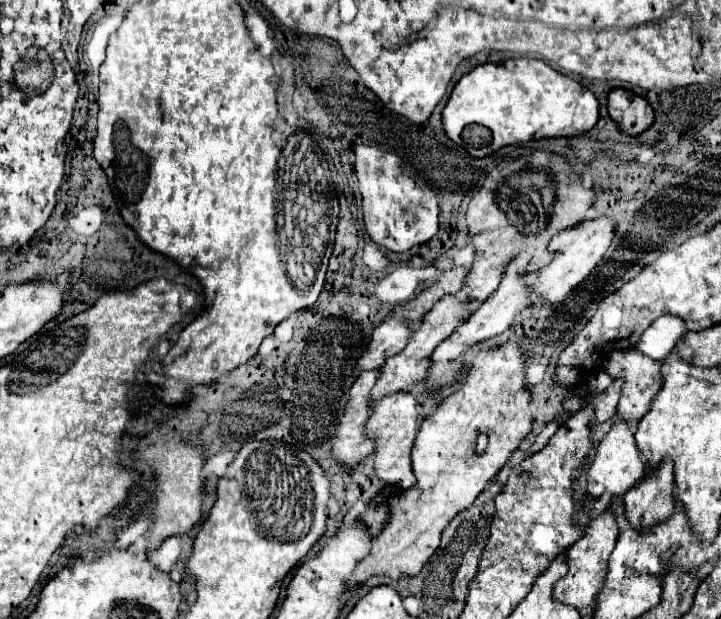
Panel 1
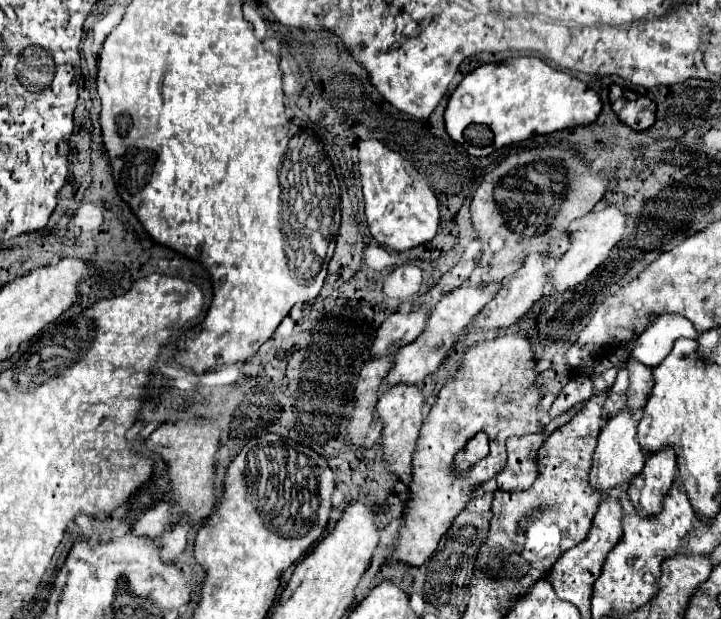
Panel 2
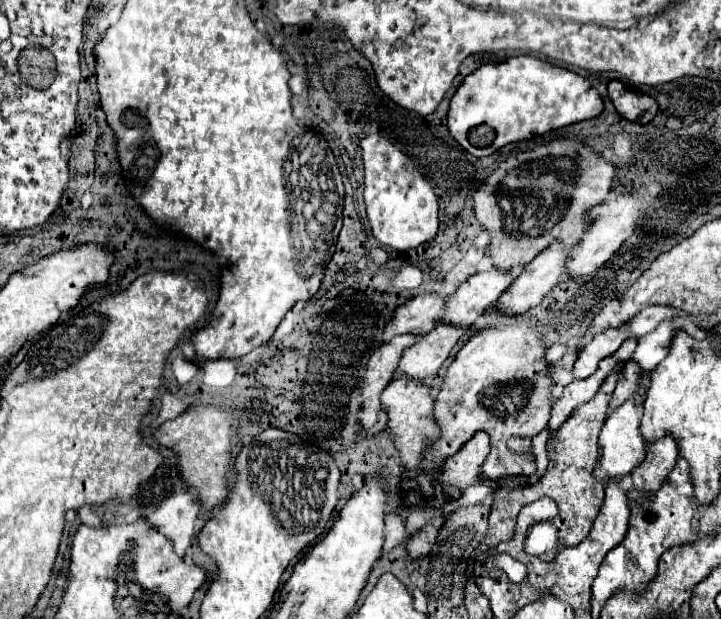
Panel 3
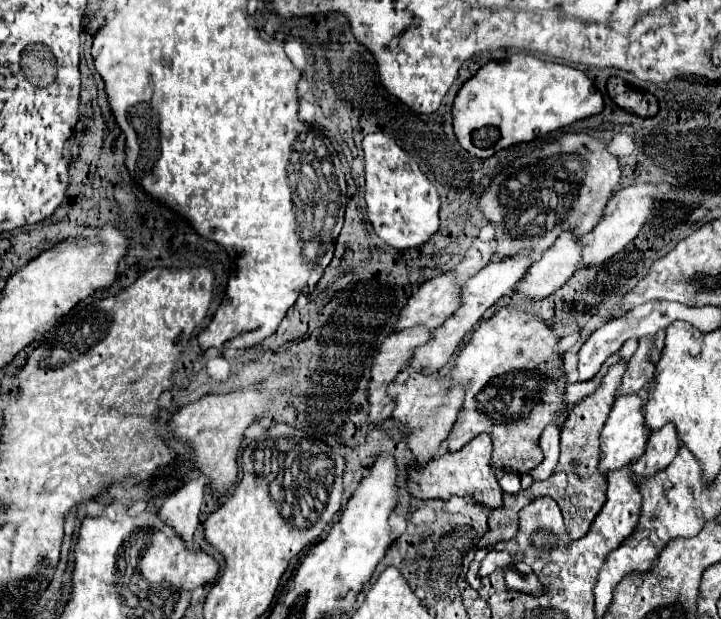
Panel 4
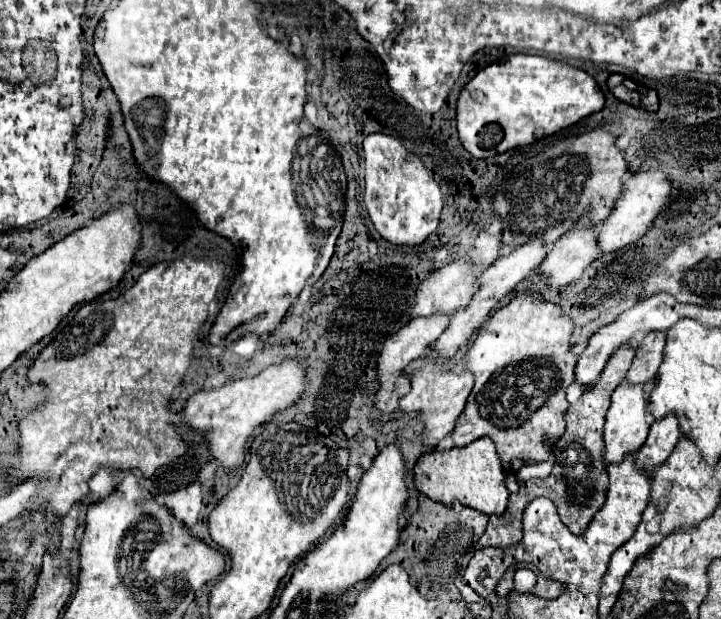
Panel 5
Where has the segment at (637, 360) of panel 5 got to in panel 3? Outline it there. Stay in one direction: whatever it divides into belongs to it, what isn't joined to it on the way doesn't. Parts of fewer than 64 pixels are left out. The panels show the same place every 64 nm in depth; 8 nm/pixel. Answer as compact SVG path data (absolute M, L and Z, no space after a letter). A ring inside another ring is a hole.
M626 362L624 368L620 370L620 378L616 384L616 390L610 400L610 412L620 406L620 402L626 402L632 398L638 390L638 380L640 380L640 366L636 362Z

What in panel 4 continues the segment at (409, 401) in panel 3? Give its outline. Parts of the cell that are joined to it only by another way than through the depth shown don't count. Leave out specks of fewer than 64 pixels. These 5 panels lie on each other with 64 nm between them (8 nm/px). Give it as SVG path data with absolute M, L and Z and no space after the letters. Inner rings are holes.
M404 368L388 386L388 396L394 400L396 408L392 412L392 418L408 428L408 448L414 454L416 466L428 464L442 440L448 436L452 424L456 422L458 410L464 402L464 386L454 386L446 392L446 378L434 378L420 372L412 372L412 368Z

